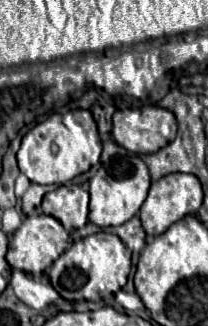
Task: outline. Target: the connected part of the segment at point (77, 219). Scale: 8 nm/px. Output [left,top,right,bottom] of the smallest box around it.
[42,184,90,232]

